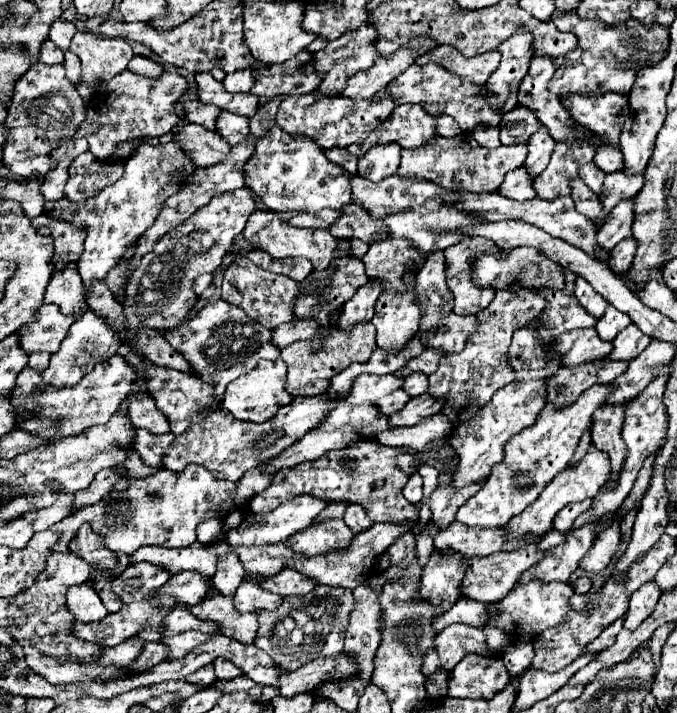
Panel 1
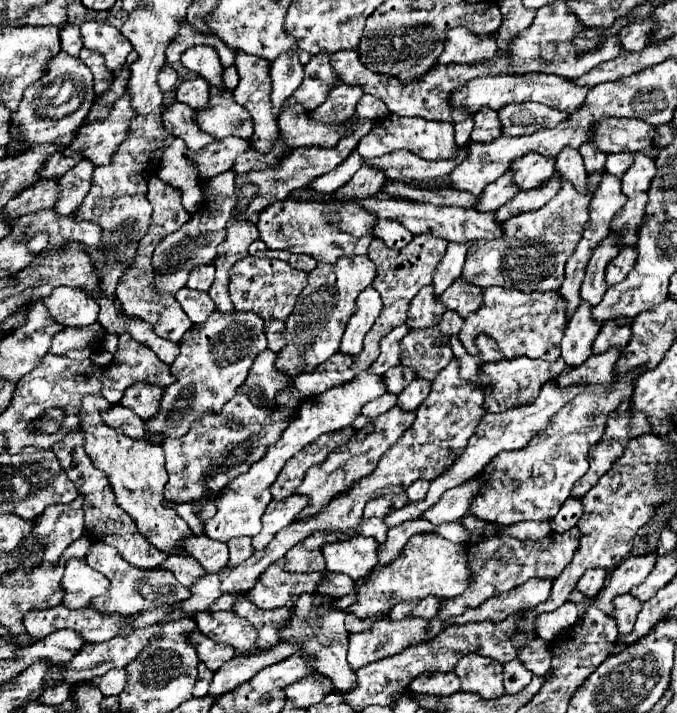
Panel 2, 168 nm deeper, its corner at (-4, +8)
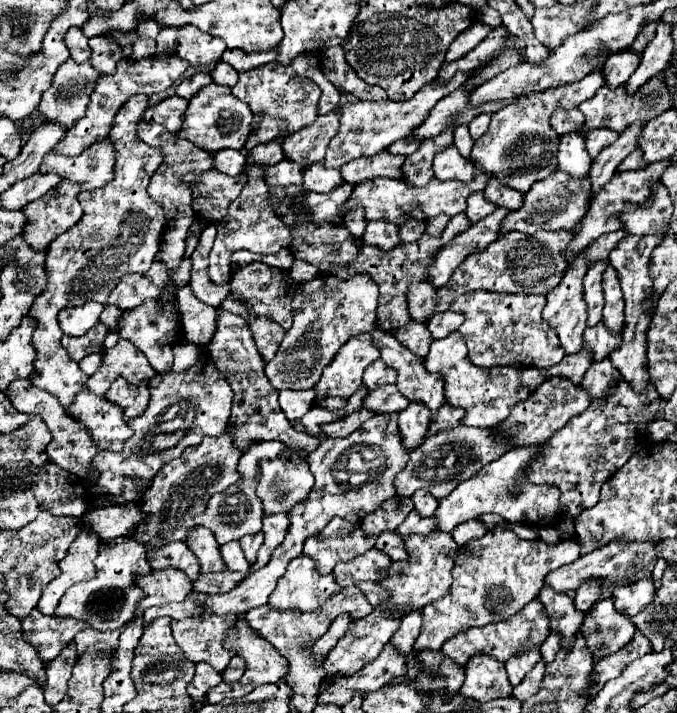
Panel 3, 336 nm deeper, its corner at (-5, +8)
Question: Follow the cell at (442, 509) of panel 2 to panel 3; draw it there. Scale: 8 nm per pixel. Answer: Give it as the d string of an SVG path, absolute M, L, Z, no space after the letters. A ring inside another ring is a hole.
M412 510L406 520L396 528L396 532L400 536L408 536L408 534L426 534L432 532L438 526L436 516L420 516L416 510Z

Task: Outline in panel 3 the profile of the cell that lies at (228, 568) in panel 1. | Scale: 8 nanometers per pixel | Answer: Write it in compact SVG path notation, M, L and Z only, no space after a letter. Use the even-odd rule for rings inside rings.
M260 532L254 534L254 536L244 536L244 538L240 540L240 546L242 546L242 550L244 550L244 556L246 556L246 560L248 560L250 564L256 562L256 554L258 554L258 548L262 546L262 540L264 540L264 536L262 536Z

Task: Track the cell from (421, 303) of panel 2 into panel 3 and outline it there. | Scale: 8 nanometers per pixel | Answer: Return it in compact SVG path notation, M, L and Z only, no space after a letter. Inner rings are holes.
M410 320L404 326L404 332L396 332L396 338L406 344L412 352L416 352L416 356L424 358L428 352L428 346L432 342L432 334L426 328L426 322L418 322L418 320Z

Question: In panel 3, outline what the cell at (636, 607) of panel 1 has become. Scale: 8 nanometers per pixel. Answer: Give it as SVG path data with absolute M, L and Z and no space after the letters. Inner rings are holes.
M614 598L598 600L586 614L582 626L586 632L586 642L594 648L594 652L598 652L598 660L626 646L636 630L630 616L616 610Z

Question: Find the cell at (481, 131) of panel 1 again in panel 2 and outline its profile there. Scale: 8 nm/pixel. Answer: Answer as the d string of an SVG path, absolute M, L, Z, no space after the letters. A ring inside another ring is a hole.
M481 108L475 116L475 128L471 132L473 142L493 142L497 136L501 136L501 122L497 118L497 112L491 108Z

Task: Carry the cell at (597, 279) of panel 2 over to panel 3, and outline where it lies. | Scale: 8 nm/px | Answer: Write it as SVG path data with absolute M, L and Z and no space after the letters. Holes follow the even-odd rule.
M598 260L588 268L588 274L584 278L584 300L588 304L588 326L594 326L602 320L602 308L604 308L604 294L602 294L602 274L608 266L608 260Z

